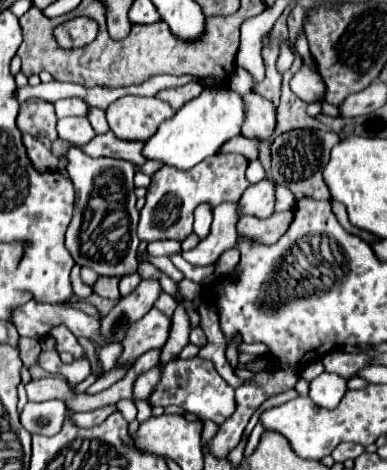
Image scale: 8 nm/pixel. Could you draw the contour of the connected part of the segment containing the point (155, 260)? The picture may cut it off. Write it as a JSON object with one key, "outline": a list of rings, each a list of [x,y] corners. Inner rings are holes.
{"outline":[[[144,253],[144,257],[146,257],[148,261],[150,261],[160,271],[172,278],[175,282],[179,282],[184,278],[182,272],[173,265],[168,257],[153,257],[148,255],[148,253]]]}

